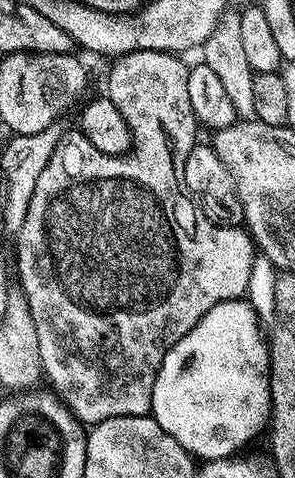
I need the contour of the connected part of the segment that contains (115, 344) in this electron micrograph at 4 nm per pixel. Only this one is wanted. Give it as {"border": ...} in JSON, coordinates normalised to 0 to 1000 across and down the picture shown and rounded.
{"border":[[[461,107],[458,111],[424,111],[420,117],[397,121],[383,130],[386,136],[373,144],[373,163],[359,169],[356,192],[366,197],[373,211],[393,215],[393,224],[407,232],[407,241],[420,241],[420,249],[434,257],[447,280],[451,316],[410,326],[383,328],[380,324],[353,324],[353,316],[325,316],[325,308],[312,308],[312,299],[298,299],[292,285],[275,274],[247,274],[251,278],[214,276],[197,291],[197,303],[176,316],[176,333],[163,333],[163,341],[149,349],[149,358],[136,358],[136,374],[122,383],[122,400],[108,400],[108,425],[95,425],[95,450],[81,458],[81,475],[71,485],[54,492],[61,504],[61,571],[54,563],[54,588],[68,594],[68,609],[88,621],[95,634],[95,651],[108,659],[108,676],[122,676],[122,709],[136,709],[136,751],[142,753],[142,776],[153,795],[169,797],[166,812],[180,816],[200,839],[227,847],[237,866],[281,891],[315,893],[342,885],[353,877],[380,877],[407,868],[461,868],[488,872],[505,866],[508,845],[515,843],[515,810],[529,785],[542,776],[542,768],[556,759],[556,743],[569,743],[569,734],[600,713],[624,709],[624,701],[637,701],[637,692],[651,692],[651,684],[664,684],[664,676],[678,676],[692,667],[692,659],[705,659],[705,651],[719,651],[725,642],[763,630],[803,630],[831,623],[834,603],[841,600],[841,575],[854,575],[854,550],[868,536],[868,506],[831,477],[797,475],[790,471],[739,471],[729,462],[698,456],[698,444],[685,439],[685,431],[658,418],[658,406],[644,402],[641,391],[624,383],[624,341],[637,333],[637,316],[651,316],[651,308],[664,301],[658,287],[678,276],[671,253],[658,245],[651,232],[651,211],[637,207],[637,157],[644,155],[634,130],[614,117],[583,111],[546,111],[542,107]]]}

